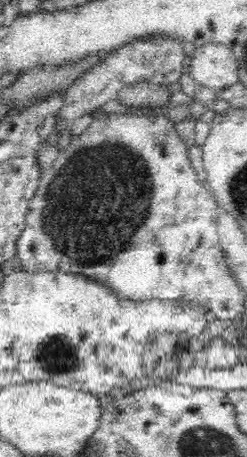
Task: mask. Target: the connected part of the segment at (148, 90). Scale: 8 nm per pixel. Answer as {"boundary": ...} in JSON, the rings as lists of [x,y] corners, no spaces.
{"boundary":[[[137,80],[135,84],[127,84],[115,94],[115,99],[132,110],[153,110],[163,108],[171,98],[171,86],[155,84],[150,80]]]}

